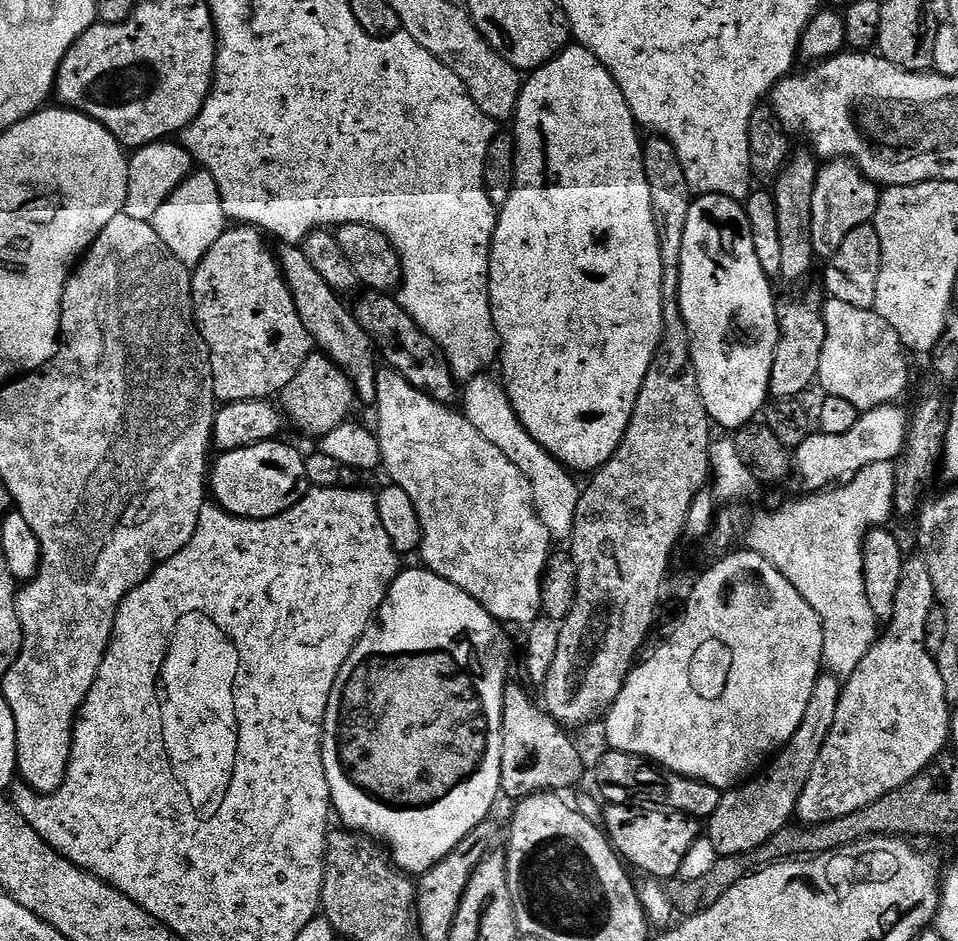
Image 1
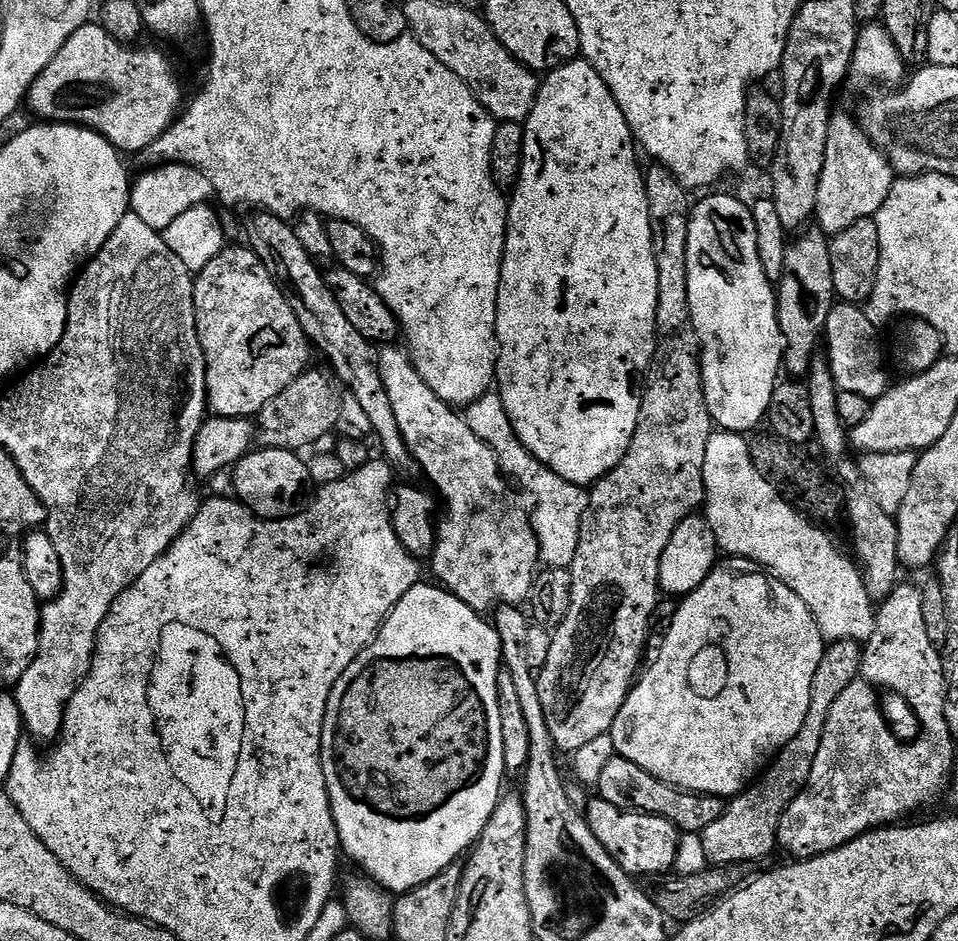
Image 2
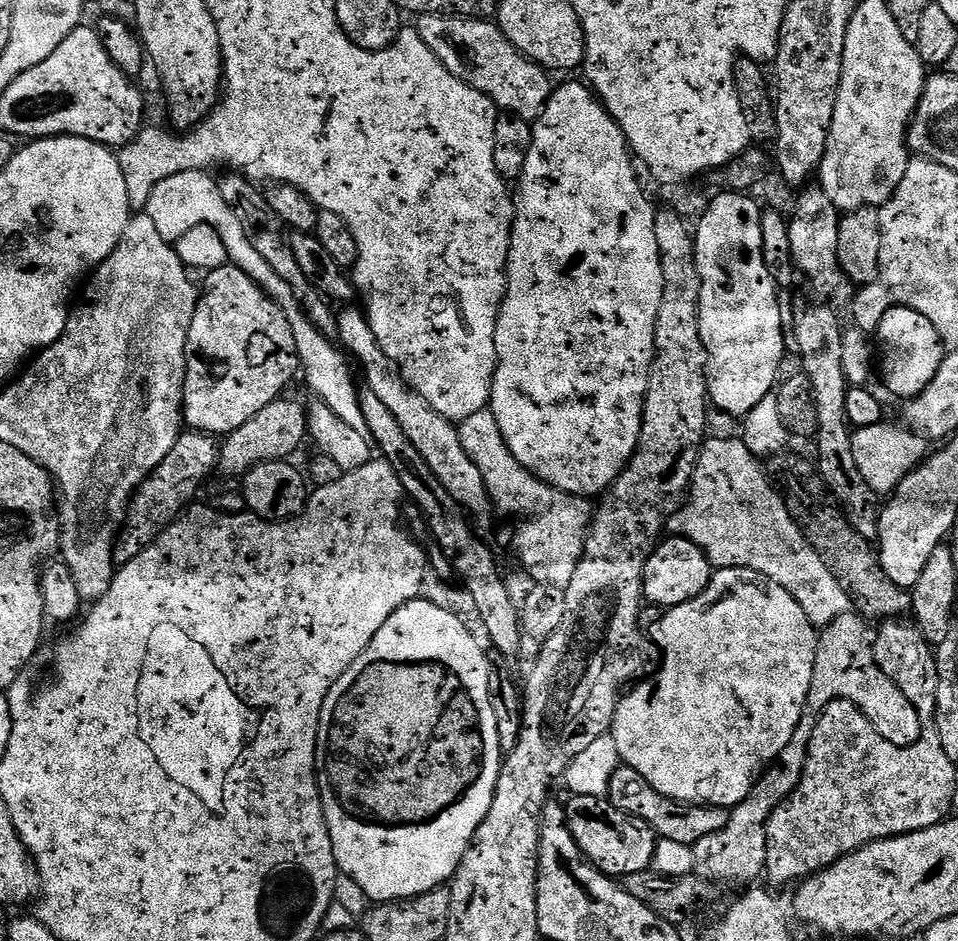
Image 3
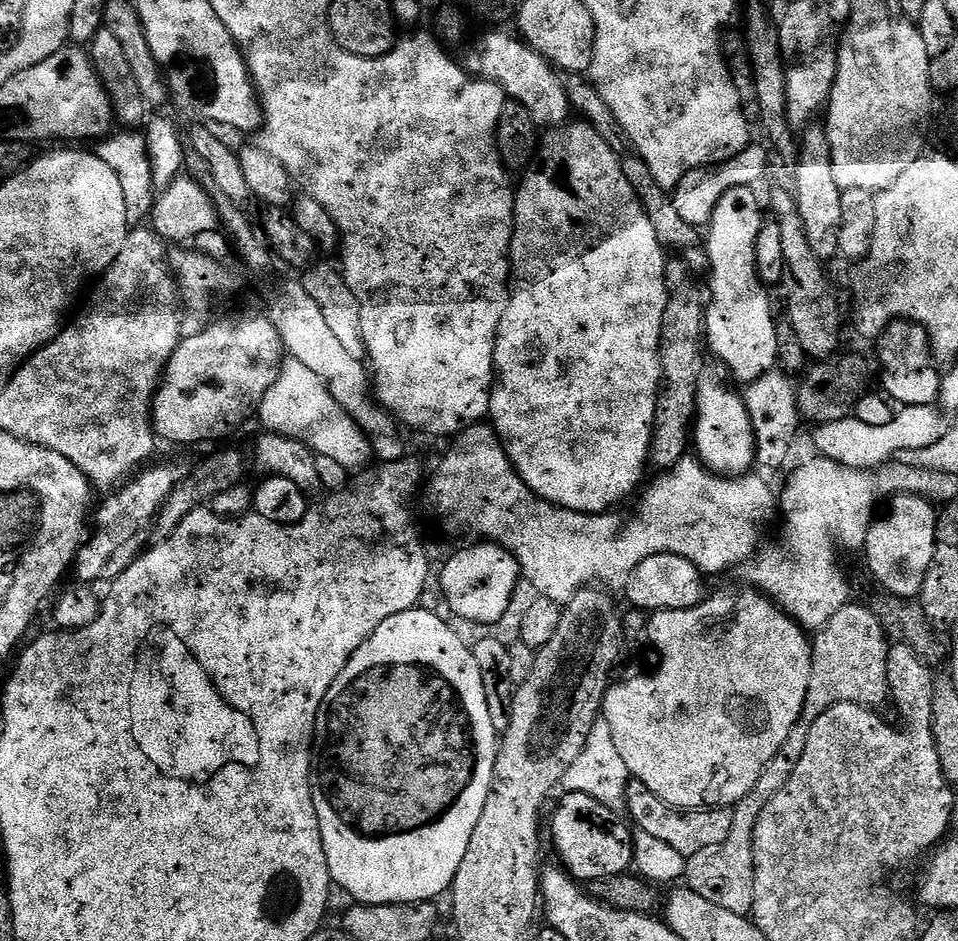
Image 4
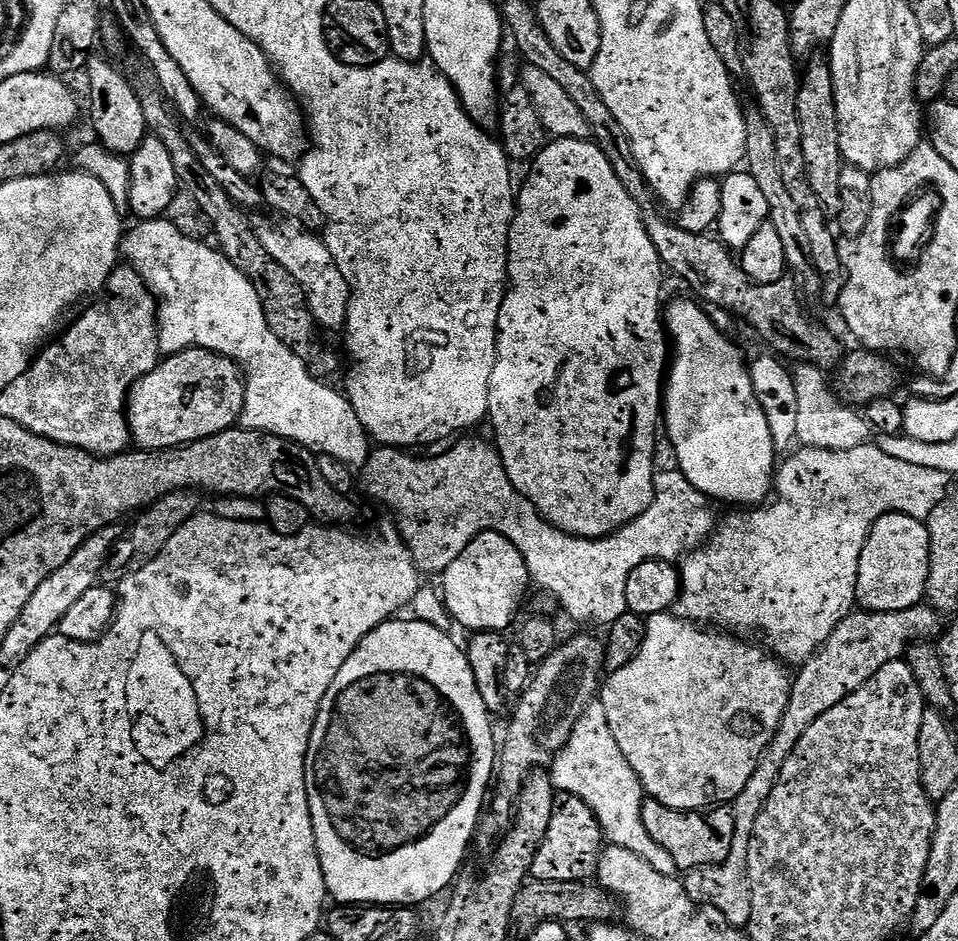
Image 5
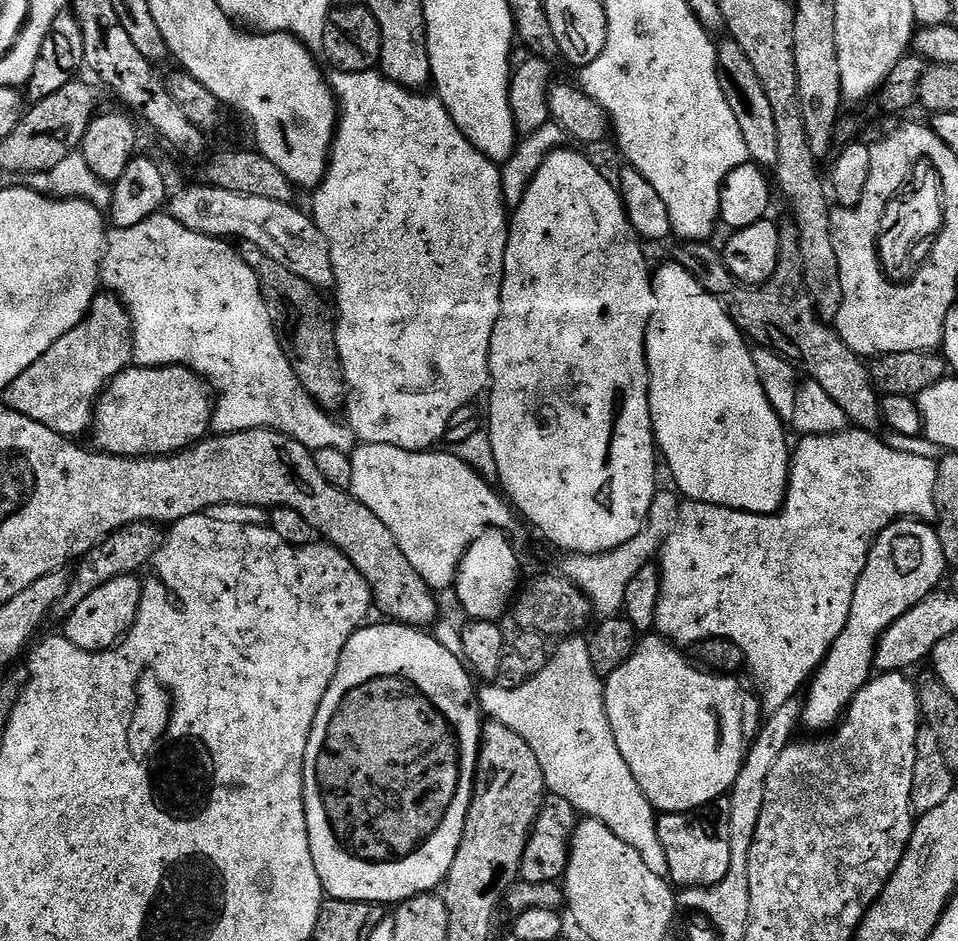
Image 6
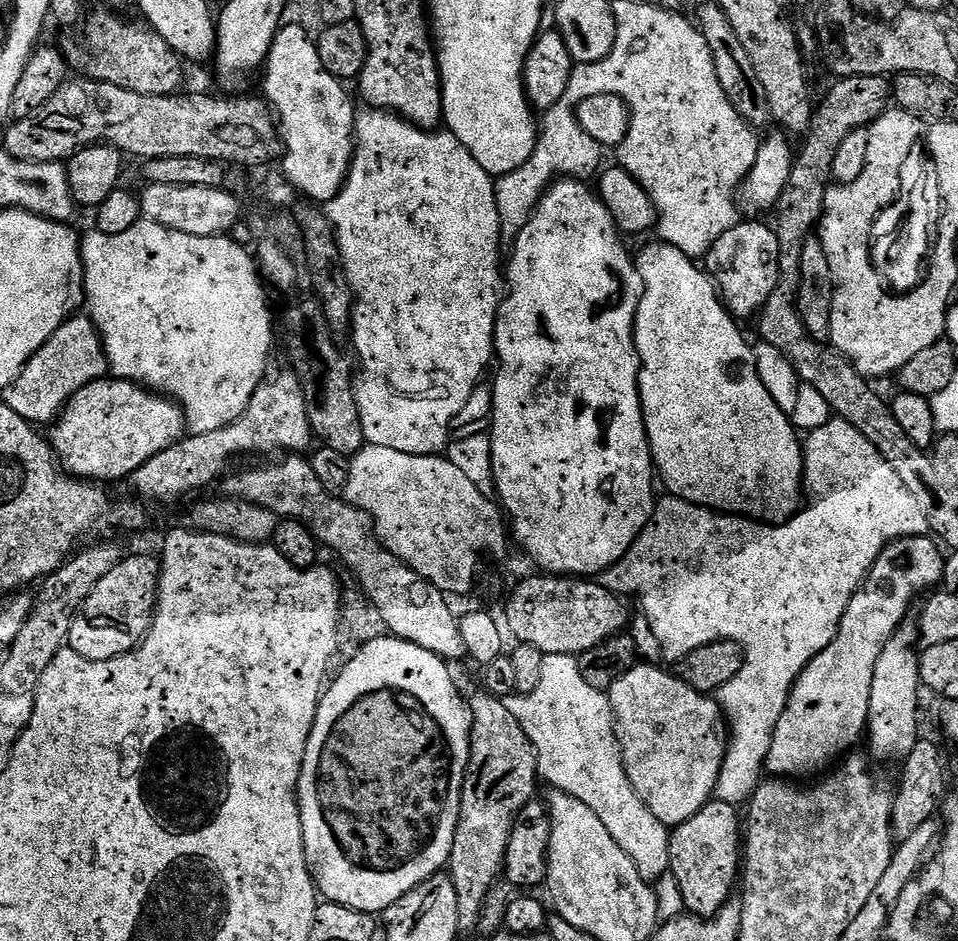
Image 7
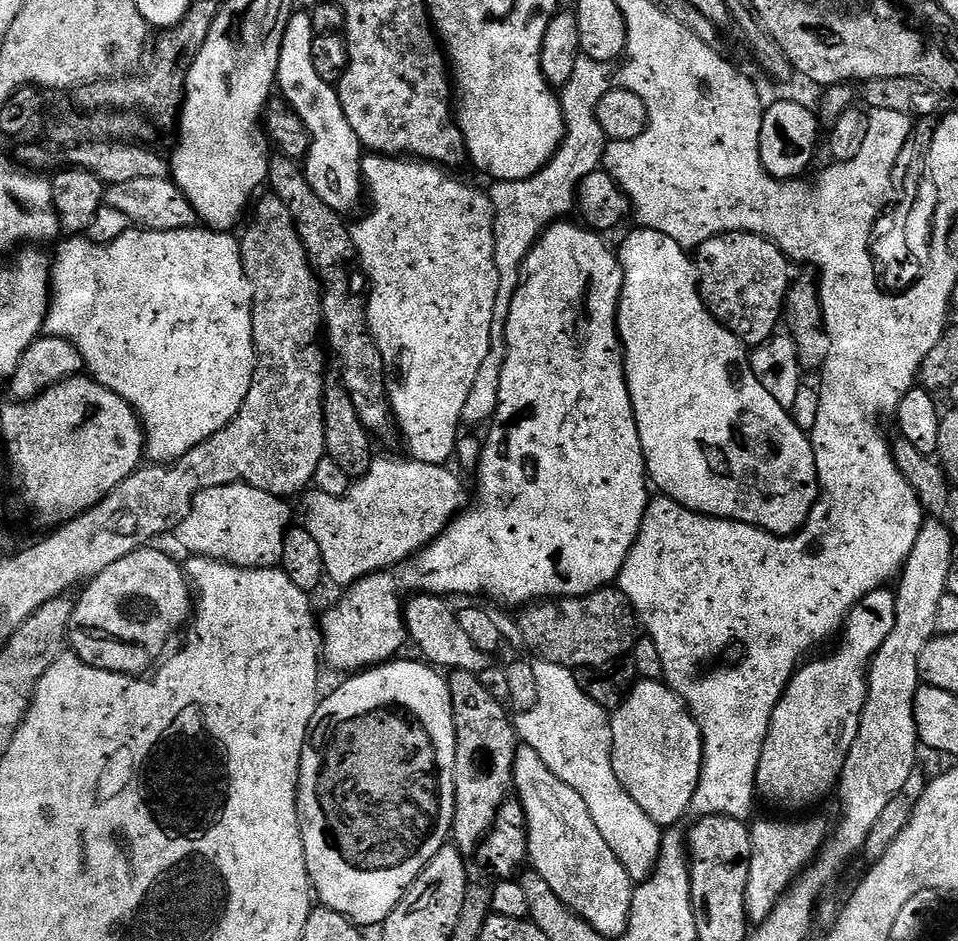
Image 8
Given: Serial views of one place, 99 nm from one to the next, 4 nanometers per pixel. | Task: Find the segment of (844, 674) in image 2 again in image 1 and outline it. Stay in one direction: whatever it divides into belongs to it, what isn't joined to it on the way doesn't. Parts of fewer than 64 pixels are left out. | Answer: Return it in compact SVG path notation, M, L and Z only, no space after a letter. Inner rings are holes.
M821 674L816 679L814 694L810 694L810 706L806 706L806 714L802 714L802 726L794 730L792 741L771 757L766 771L760 774L765 776L757 775L743 786L729 788L721 795L718 810L714 810L714 814L706 821L706 839L714 846L717 854L729 856L739 852L753 852L774 838L778 830L789 827L791 820L788 819L796 816L798 798L806 790L814 762L818 762L818 754L830 734L841 687L841 681L835 675Z

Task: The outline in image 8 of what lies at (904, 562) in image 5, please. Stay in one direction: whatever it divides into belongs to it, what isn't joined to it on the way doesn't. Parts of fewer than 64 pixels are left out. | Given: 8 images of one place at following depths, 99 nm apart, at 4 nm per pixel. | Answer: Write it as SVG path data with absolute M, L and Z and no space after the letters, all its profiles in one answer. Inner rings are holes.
M885 586L866 594L866 598L859 600L844 617L840 645L837 646L836 653L833 656L824 656L821 660L809 659L793 672L792 680L786 686L778 706L774 706L774 714L770 718L758 762L756 791L761 801L769 800L780 808L808 808L811 804L818 803L823 796L828 796L831 792L833 795L846 766L850 746L854 746L854 738L858 738L860 715L868 697L867 671L882 642L886 642L890 630L894 630L895 605L896 593L891 587Z

